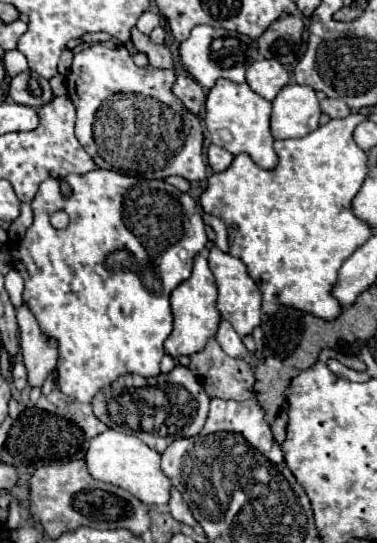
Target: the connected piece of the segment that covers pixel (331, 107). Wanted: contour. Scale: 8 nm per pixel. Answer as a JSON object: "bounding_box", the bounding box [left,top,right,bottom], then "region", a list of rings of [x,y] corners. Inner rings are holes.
{"bounding_box":[321,99,351,117],"region":[[[323,99],[321,111],[327,113],[329,117],[347,117],[351,113],[351,109],[341,99]]]}

